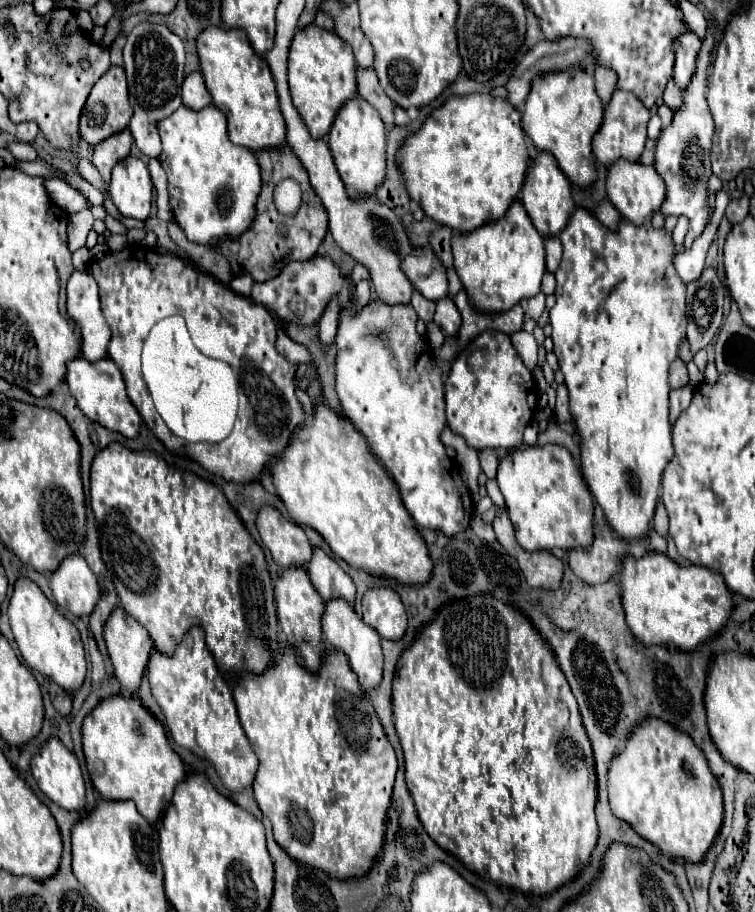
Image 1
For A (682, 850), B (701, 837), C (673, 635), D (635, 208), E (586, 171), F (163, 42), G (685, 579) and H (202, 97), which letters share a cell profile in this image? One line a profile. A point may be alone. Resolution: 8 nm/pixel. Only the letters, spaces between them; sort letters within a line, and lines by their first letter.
A B
C G
D
E
F
H

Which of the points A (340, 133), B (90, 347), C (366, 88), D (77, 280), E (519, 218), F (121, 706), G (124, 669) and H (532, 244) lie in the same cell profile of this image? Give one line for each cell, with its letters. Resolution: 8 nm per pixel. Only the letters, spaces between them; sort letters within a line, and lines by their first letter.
A
B D
C
E H
F
G

